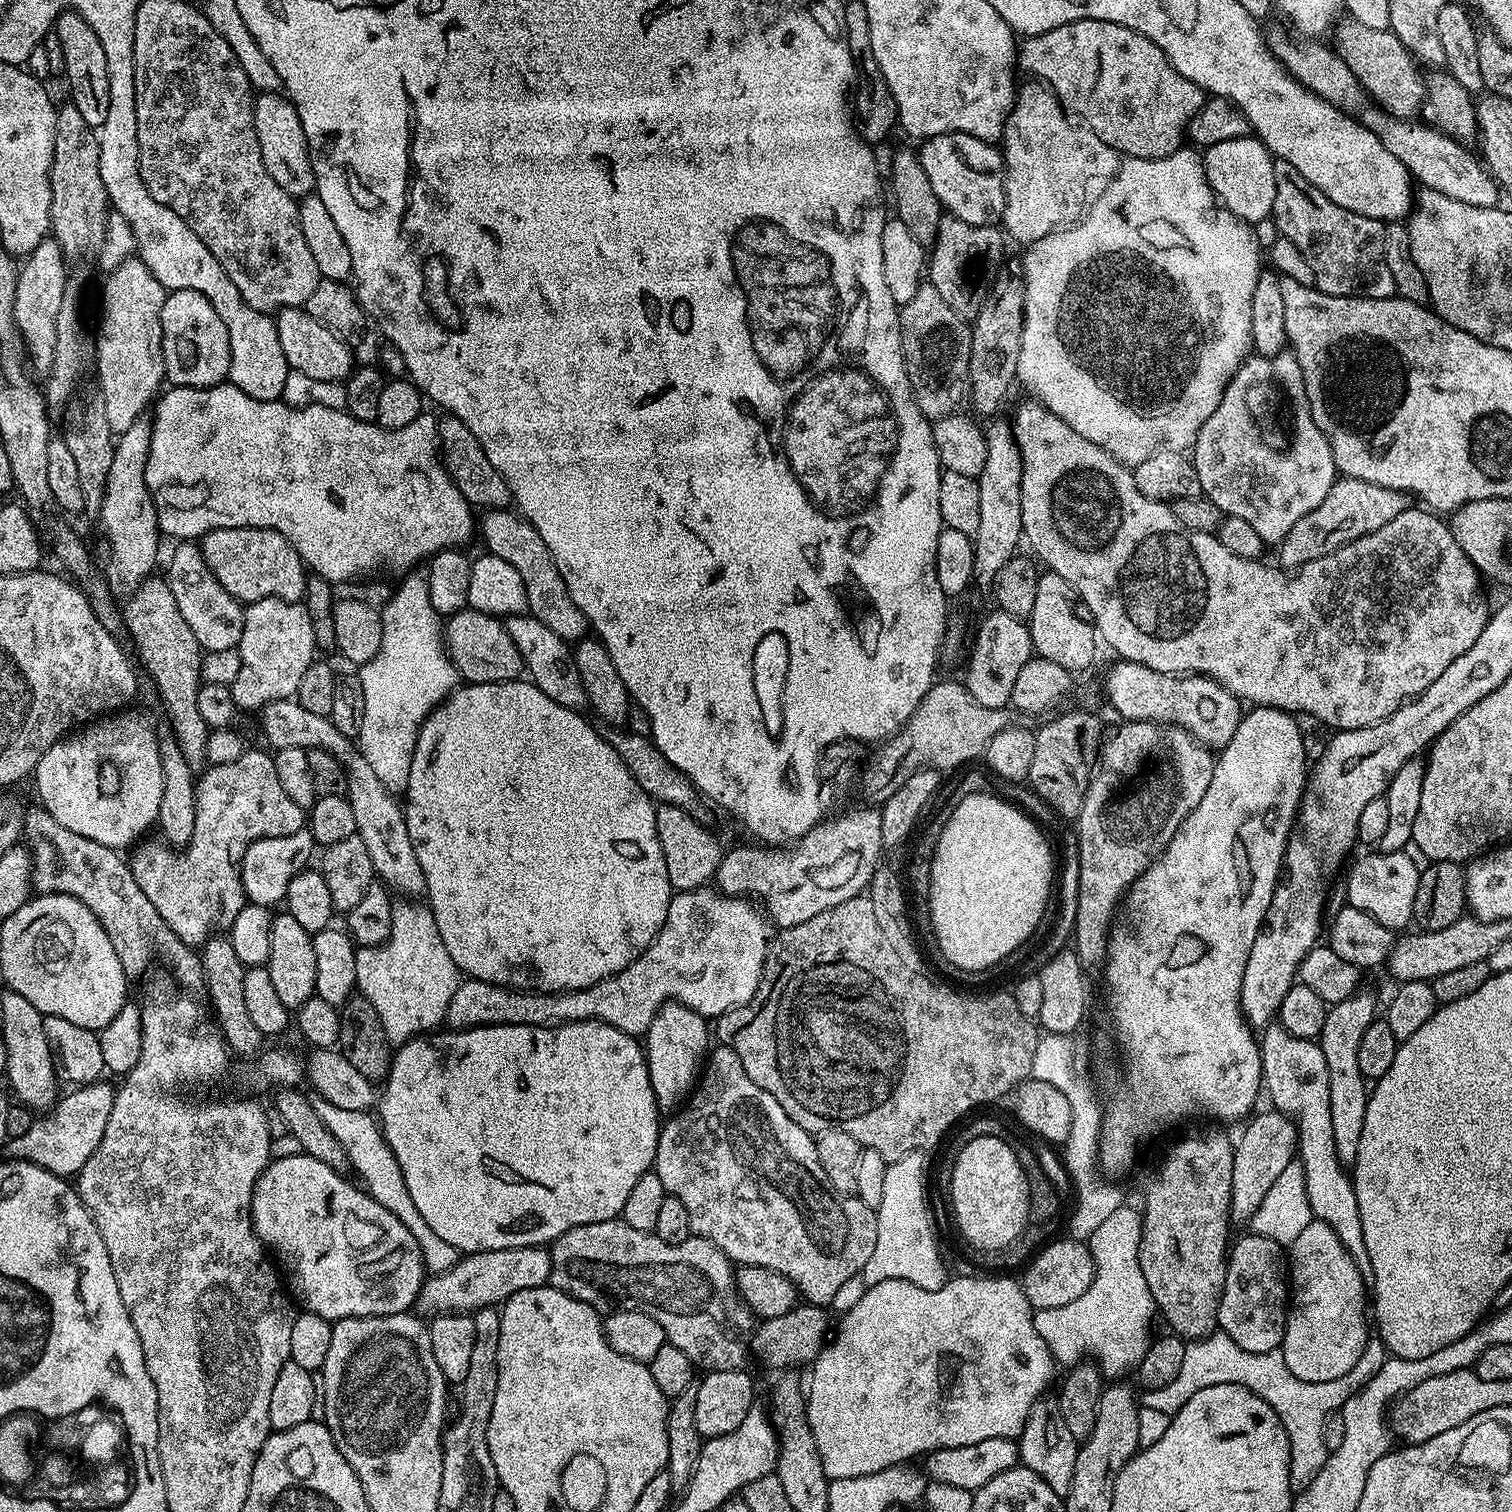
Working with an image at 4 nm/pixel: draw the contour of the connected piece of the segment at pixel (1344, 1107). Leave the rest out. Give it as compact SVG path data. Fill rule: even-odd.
M1357 991L1355 996L1331 1005L1318 1037L1322 1054L1326 1054L1326 1070L1330 1070L1330 1123L1334 1125L1334 1146L1338 1150L1338 1158L1345 1166L1356 1163L1370 1091L1362 1070L1358 1070L1358 1042L1362 1042L1362 1034L1366 1034L1366 1026L1372 1024L1377 1012L1371 994L1364 991Z

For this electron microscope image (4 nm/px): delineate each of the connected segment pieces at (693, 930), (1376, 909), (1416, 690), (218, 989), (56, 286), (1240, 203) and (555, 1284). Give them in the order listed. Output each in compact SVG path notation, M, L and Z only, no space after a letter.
M708 886L688 892L677 891L672 897L666 922L660 927L660 933L629 968L622 969L618 974L594 986L573 992L533 992L468 978L461 982L458 990L454 990L454 998L450 998L447 1023L453 1029L477 1028L487 1024L529 1024L542 1028L579 1020L601 1020L626 1034L640 1038L647 1033L654 1014L658 1014L660 1007L669 1002L684 1004L705 1018L719 1018L731 1008L741 1008L743 1004L750 1002L750 998L754 998L754 990L758 990L758 982L762 978L762 970L768 957L769 921L755 903L747 903L752 902L726 896Z
M1372 850L1369 856L1364 856L1352 869L1348 872L1348 900L1347 903L1351 907L1362 910L1366 914L1370 914L1370 918L1378 918L1378 922L1382 922L1382 926L1399 930L1407 924L1413 923L1412 915L1414 914L1414 894L1418 894L1418 878L1420 871L1414 866L1414 862L1410 862L1410 858L1406 858L1403 852L1382 852Z
M1028 398L1028 401L1021 406L1016 412L1016 420L1011 421L1012 433L1016 439L1016 445L1020 451L1022 458L1022 484L1020 486L1020 506L1022 508L1022 526L1024 531L1022 533L1023 539L1028 540L1028 544L1034 551L1040 555L1039 563L1045 569L1057 572L1062 578L1066 578L1066 582L1072 587L1073 593L1080 596L1079 603L1085 604L1088 607L1087 615L1090 617L1091 623L1094 625L1099 639L1104 640L1117 653L1115 654L1121 660L1129 660L1130 662L1138 662L1142 666L1150 666L1150 670L1158 670L1159 672L1166 672L1169 674L1195 674L1198 676L1206 676L1210 680L1223 686L1227 692L1234 694L1236 699L1241 702L1247 702L1249 705L1259 706L1262 708L1277 708L1283 712L1291 712L1293 714L1301 714L1305 712L1308 716L1313 716L1316 720L1321 720L1324 724L1329 724L1332 730L1339 730L1345 732L1346 730L1358 730L1362 726L1370 726L1382 722L1390 714L1394 714L1394 710L1401 708L1403 704L1408 701L1416 699L1422 694L1422 690L1426 690L1426 686L1430 686L1430 682L1435 682L1442 675L1442 670L1446 670L1446 666L1450 666L1450 662L1454 662L1454 658L1458 658L1462 654L1466 654L1466 650L1470 650L1470 646L1474 646L1474 642L1478 642L1478 634L1482 634L1482 630L1486 626L1490 615L1490 608L1484 605L1484 596L1480 593L1480 583L1482 577L1477 572L1476 567L1470 562L1470 558L1462 550L1462 546L1458 546L1458 542L1454 542L1454 534L1451 527L1447 523L1444 524L1439 515L1431 510L1425 510L1420 506L1410 506L1402 514L1398 514L1398 518L1393 518L1391 522L1386 522L1386 526L1382 526L1382 530L1374 530L1374 534L1366 534L1357 540L1351 540L1349 544L1344 544L1338 550L1334 550L1330 554L1326 554L1322 558L1314 558L1310 562L1306 562L1301 568L1295 569L1291 574L1287 571L1281 570L1279 567L1267 568L1264 562L1260 560L1247 560L1246 558L1238 558L1238 554L1230 554L1230 550L1226 550L1226 546L1222 546L1219 535L1211 532L1188 532L1182 526L1182 522L1178 522L1178 518L1174 518L1171 507L1163 500L1151 500L1146 498L1138 490L1138 486L1132 477L1132 468L1126 464L1119 464L1117 460L1112 457L1106 450L1102 450L1098 446L1094 446L1094 442L1090 442L1086 438L1082 438L1082 434L1078 434L1078 430L1070 430L1070 426L1066 426L1066 422L1062 422L1062 418L1058 418L1046 405L1037 402L1035 399Z
M213 935L199 949L198 955L202 962L204 971L203 987L208 988L208 994L212 998L212 1004L216 1010L215 1019L218 1023L218 1031L224 1038L225 1044L233 1053L240 1056L252 1056L256 1058L261 1055L262 1037L258 1026L250 1019L250 1014L246 1014L246 1002L244 1000L242 978L244 977L246 966L241 962L232 944L223 935Z
M45 238L34 246L28 256L23 257L16 273L14 290L14 322L24 339L24 351L31 367L42 374L48 374L54 362L54 346L57 339L57 315L65 293L70 268L58 242Z
M1255 135L1230 138L1230 142L1218 142L1203 149L1204 173L1213 194L1227 212L1233 212L1239 220L1253 226L1259 220L1268 220L1274 206L1274 166L1276 160L1267 146Z
M617 1218L606 1222L594 1222L586 1226L574 1226L570 1230L566 1230L566 1234L562 1234L558 1239L552 1241L550 1251L552 1253L551 1287L586 1302L601 1314L625 1312L626 1310L650 1314L650 1318L654 1318L654 1322L658 1322L658 1326L662 1326L665 1341L678 1346L678 1350L682 1350L682 1354L686 1354L686 1358L690 1358L693 1365L700 1367L701 1364L705 1373L717 1372L718 1370L734 1370L735 1368L744 1370L749 1367L747 1364L748 1360L750 1361L754 1313L747 1302L741 1298L739 1290L736 1289L736 1272L732 1261L729 1260L726 1254L722 1254L722 1250L718 1250L718 1246L706 1242L701 1236L691 1235L686 1242L671 1244L670 1242L662 1242L662 1238L658 1238L653 1233L634 1230L634 1226L630 1226L622 1218Z

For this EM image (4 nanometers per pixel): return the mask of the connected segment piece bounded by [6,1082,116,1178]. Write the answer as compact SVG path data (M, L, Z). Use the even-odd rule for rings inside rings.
M97 1082L73 1087L69 1096L61 1095L55 1106L47 1113L45 1120L33 1119L32 1124L21 1136L7 1141L7 1155L17 1160L28 1160L32 1164L50 1170L56 1176L75 1177L86 1166L90 1154L98 1150L98 1142L106 1132L106 1121L110 1110L114 1110L116 1088Z

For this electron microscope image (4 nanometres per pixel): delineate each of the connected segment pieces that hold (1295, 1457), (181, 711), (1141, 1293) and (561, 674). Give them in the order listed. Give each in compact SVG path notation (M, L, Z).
M1223 1330L1212 1332L1209 1336L1203 1336L1201 1340L1193 1340L1186 1343L1186 1355L1182 1366L1178 1369L1178 1375L1174 1382L1166 1386L1149 1388L1142 1396L1142 1404L1145 1409L1152 1412L1161 1412L1164 1418L1175 1416L1198 1390L1206 1390L1206 1386L1222 1386L1223 1384L1237 1384L1262 1398L1266 1406L1278 1414L1282 1426L1288 1435L1290 1442L1290 1486L1293 1493L1305 1492L1318 1478L1318 1470L1328 1457L1328 1447L1322 1438L1322 1426L1326 1426L1326 1418L1331 1412L1339 1412L1341 1406L1378 1370L1382 1370L1386 1359L1386 1349L1383 1340L1379 1338L1369 1339L1362 1358L1342 1374L1342 1378L1333 1378L1330 1382L1302 1382L1302 1378L1294 1378L1290 1374L1290 1366L1286 1366L1286 1358L1283 1351L1251 1352L1242 1350L1234 1338L1230 1338Z
M149 578L143 580L135 592L122 604L122 624L132 635L132 644L140 655L140 664L148 671L160 700L164 703L164 712L172 723L170 729L176 744L182 750L182 758L193 770L200 770L206 764L206 738L209 727L198 714L198 690L201 686L200 662L202 649L198 638L194 638L186 618L178 614L178 602L170 594L167 579Z
M1122 1206L1110 1214L1110 1218L1102 1221L1102 1226L1094 1230L1087 1240L1087 1246L1096 1264L1096 1273L1086 1290L1086 1294L1078 1294L1074 1302L1066 1302L1066 1306L1041 1308L1032 1317L1034 1330L1042 1334L1046 1346L1052 1352L1052 1359L1064 1366L1072 1366L1085 1358L1094 1358L1101 1373L1108 1378L1120 1378L1123 1372L1128 1372L1139 1365L1146 1354L1150 1343L1148 1331L1152 1328L1152 1312L1157 1311L1156 1303L1148 1289L1146 1278L1142 1278L1142 1266L1138 1258L1140 1235L1142 1234L1142 1216L1129 1206Z
M530 614L510 616L503 621L504 629L514 638L514 646L518 646L518 654L522 654L524 672L531 683L546 694L546 698L554 698L558 706L566 706L570 710L583 713L589 707L586 698L586 686L582 686L582 678L578 674L576 657L569 641L564 640L550 626L538 622Z

